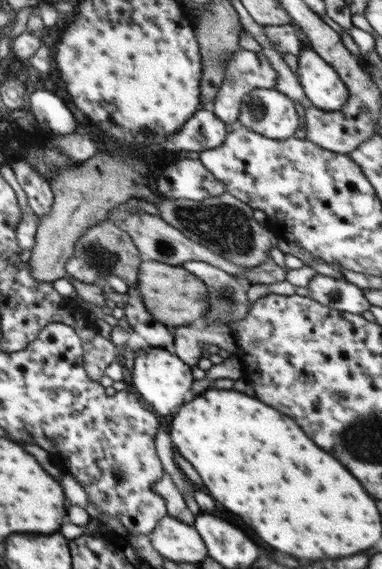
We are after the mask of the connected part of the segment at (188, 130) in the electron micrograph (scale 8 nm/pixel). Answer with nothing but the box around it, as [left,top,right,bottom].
[162,109,227,152]

